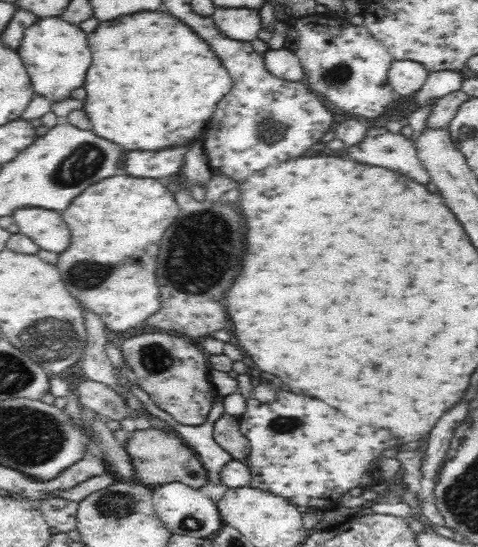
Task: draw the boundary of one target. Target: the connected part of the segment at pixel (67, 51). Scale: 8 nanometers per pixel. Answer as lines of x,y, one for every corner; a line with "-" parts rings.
40,19
38,23
30,25
24,33
24,41
18,53
30,71
36,93
48,95
51,102
66,99
70,91
82,87
86,69
92,59
84,31
62,19

